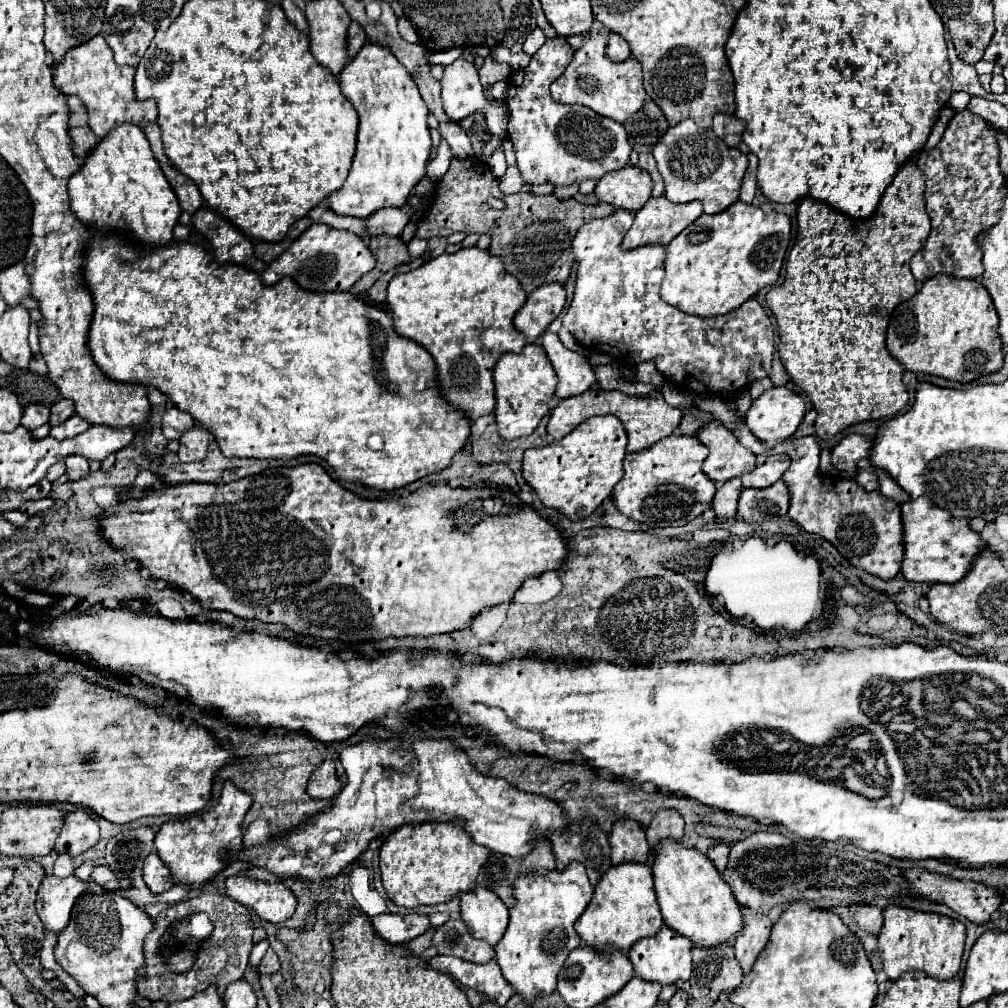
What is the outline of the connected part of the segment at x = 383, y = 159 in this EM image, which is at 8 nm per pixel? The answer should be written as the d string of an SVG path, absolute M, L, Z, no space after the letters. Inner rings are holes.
M365 41L357 57L349 61L339 73L339 85L345 97L353 103L353 107L359 113L359 131L357 131L357 151L353 157L353 165L349 169L347 181L343 183L341 189L337 189L335 193L327 197L329 207L339 215L353 215L363 219L381 207L405 205L407 203L405 199L409 197L411 189L425 177L425 165L427 165L429 149L431 149L431 137L429 137L429 125L427 125L429 111L423 97L419 95L419 89L413 77L403 69L403 65L397 61L391 49Z

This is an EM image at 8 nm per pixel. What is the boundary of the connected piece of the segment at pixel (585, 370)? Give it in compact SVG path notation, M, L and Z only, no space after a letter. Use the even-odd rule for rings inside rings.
M545 331L541 335L541 345L559 377L559 383L557 383L559 399L581 395L595 383L595 375L587 357L567 349L555 333Z

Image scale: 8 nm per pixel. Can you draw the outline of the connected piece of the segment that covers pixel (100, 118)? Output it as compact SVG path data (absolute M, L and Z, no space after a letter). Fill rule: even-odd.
M101 35L67 51L63 61L53 65L53 83L63 95L77 95L89 111L89 127L97 137L105 137L113 127L123 123L141 125L143 121L157 119L157 105L153 101L137 101L133 93L135 67L117 65L113 51Z

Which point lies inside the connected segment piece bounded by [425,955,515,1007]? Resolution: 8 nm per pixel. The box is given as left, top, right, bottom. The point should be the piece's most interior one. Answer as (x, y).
(486, 979)

